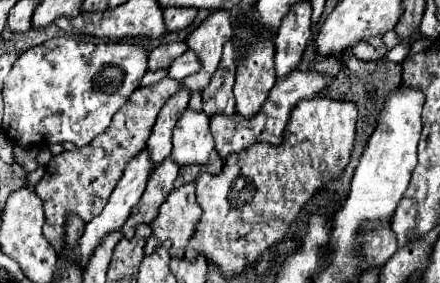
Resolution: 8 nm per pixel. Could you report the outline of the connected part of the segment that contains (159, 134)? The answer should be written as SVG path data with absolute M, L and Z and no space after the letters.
M181 87L161 109L155 125L153 125L153 133L147 141L147 149L151 153L151 161L153 165L159 165L169 153L171 153L171 133L173 127L177 123L177 119L181 117L181 113L187 109L189 105L189 97L191 91Z

